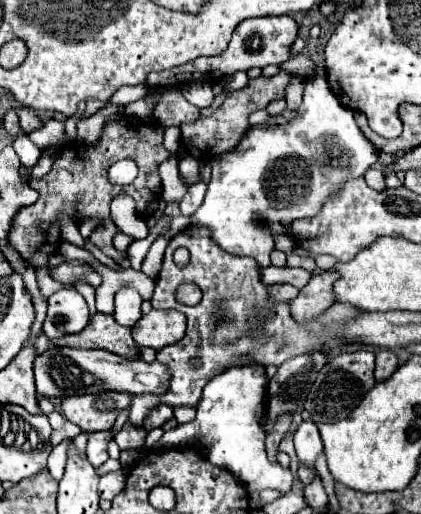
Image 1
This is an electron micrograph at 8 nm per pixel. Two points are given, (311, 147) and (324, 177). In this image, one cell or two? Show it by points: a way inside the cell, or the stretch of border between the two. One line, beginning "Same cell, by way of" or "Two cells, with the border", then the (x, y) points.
Same cell, by way of (321, 179)

